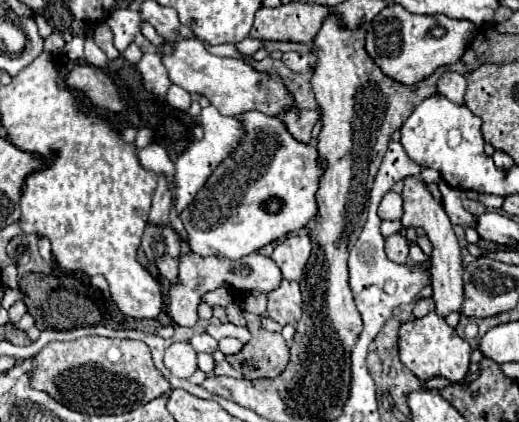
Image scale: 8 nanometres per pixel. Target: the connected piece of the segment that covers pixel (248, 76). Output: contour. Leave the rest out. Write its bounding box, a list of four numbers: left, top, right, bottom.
[160,38,292,116]

